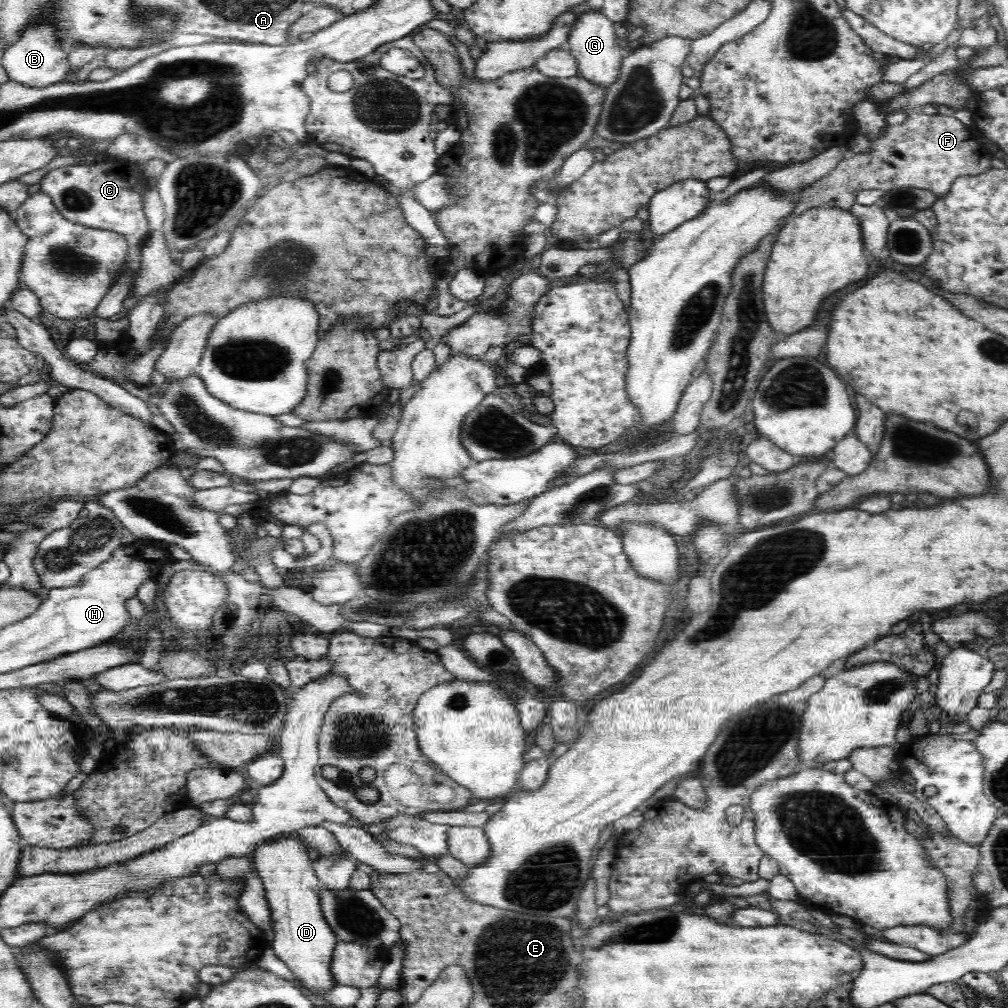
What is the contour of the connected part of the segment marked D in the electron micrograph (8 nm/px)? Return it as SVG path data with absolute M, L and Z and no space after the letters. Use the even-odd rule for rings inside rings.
M289 836L263 842L253 850L253 862L266 891L272 917L273 952L285 962L299 980L299 987L312 994L326 992L337 986L332 977L333 950L338 943L336 935L326 922L320 908L320 892L325 889L313 869L305 844Z

